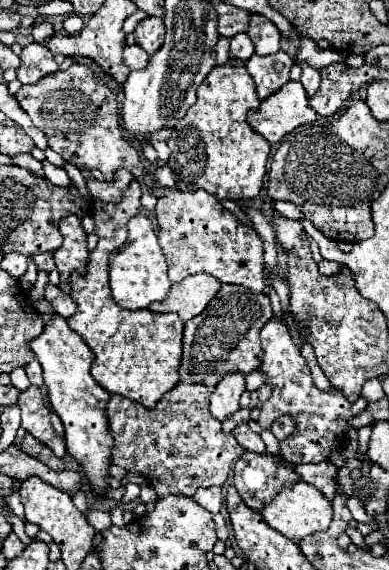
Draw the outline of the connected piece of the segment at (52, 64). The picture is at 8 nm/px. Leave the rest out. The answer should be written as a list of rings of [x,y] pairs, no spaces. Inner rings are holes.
[[[28,43],[20,53],[20,67],[16,69],[16,77],[20,83],[38,83],[44,75],[58,71],[54,55],[38,43]]]

